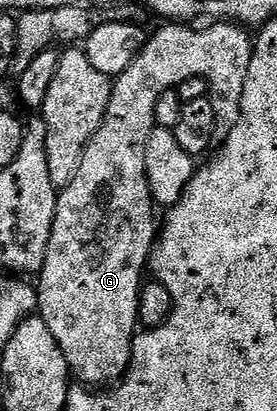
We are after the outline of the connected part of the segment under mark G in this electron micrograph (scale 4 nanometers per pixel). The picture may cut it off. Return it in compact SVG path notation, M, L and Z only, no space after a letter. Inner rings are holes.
M170 21L162 26L166 27L160 28L155 35L151 34L147 38L144 49L136 57L136 61L132 61L132 65L128 65L128 69L124 69L124 73L120 73L113 80L110 89L110 100L108 101L108 113L104 117L100 129L96 129L92 141L84 149L84 157L80 161L80 169L76 169L76 177L72 177L70 184L58 191L56 217L52 221L52 237L48 241L48 257L44 261L40 278L37 280L39 283L36 283L38 293L37 314L41 315L42 320L48 325L48 329L52 329L52 337L56 337L56 345L60 345L60 349L64 353L64 361L68 361L71 376L79 384L89 385L94 389L106 389L125 379L126 371L130 368L134 336L140 327L138 322L138 295L142 292L142 284L144 282L142 270L144 272L147 270L150 252L156 242L156 223L154 227L156 204L153 197L150 196L148 173L146 172L148 137L152 137L155 128L156 101L160 101L160 97L164 97L164 93L175 90L184 81L188 81L192 77L200 77L206 82L208 98L214 102L214 108L216 109L216 133L214 138L218 141L224 141L232 133L232 129L236 129L236 125L240 125L242 102L244 101L244 84L248 82L248 69L252 65L252 57L254 56L254 39L252 35L246 32L249 30L245 26L239 25L234 21L214 21L209 25L191 25L186 21Z

